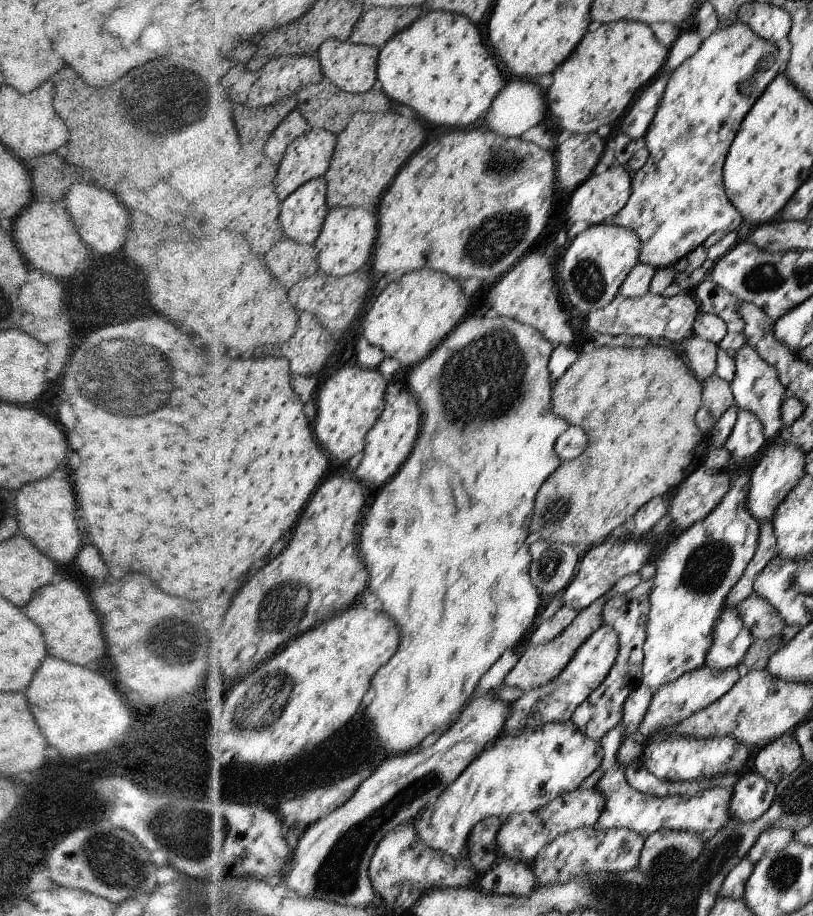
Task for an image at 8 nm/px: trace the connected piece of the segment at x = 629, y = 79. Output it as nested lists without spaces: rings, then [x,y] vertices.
[[[625,20],[602,23],[596,32],[590,32],[590,36],[578,44],[578,50],[570,60],[566,60],[566,64],[562,63],[562,68],[558,66],[552,72],[552,84],[543,92],[548,110],[564,130],[572,130],[572,133],[596,133],[604,124],[612,126],[612,122],[624,114],[640,88],[657,77],[666,56],[669,56],[668,50],[660,44],[648,24]]]

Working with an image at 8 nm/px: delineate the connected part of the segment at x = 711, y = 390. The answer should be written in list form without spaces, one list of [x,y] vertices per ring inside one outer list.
[[[716,372],[702,382],[705,384],[704,405],[711,411],[715,426],[720,417],[734,408],[735,400],[732,385],[720,378]]]

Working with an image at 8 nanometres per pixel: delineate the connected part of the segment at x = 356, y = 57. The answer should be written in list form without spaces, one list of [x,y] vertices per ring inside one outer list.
[[[330,39],[320,50],[326,78],[346,92],[370,92],[379,81],[382,49],[340,39]]]

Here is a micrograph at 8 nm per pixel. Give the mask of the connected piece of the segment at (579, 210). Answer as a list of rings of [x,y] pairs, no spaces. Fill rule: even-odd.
[[[612,165],[606,172],[590,176],[570,200],[570,222],[584,220],[590,225],[599,225],[612,218],[629,202],[630,174],[622,165]]]

